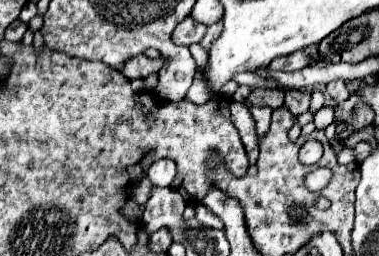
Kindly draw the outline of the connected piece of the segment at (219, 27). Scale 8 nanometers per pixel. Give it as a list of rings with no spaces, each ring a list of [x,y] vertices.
[[[222,20],[208,26],[207,32],[202,41],[200,42],[202,47],[204,47],[204,49],[206,49],[207,52],[211,48],[212,43],[219,37],[222,30],[223,30]]]

